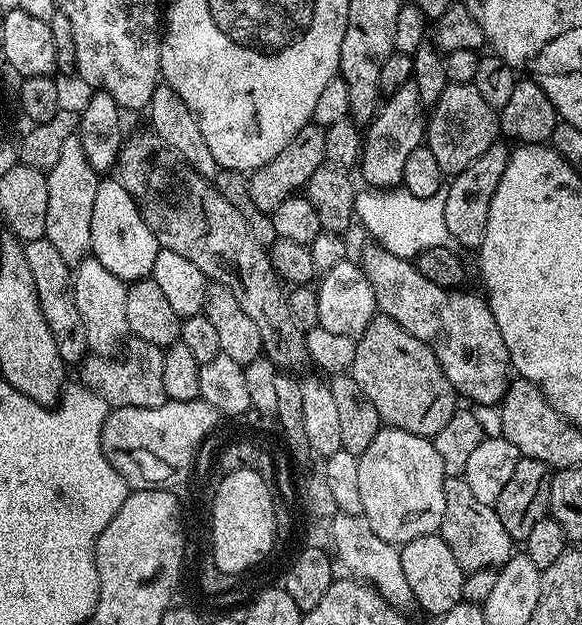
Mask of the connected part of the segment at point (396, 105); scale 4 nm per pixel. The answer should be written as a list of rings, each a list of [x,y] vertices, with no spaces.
[[[416,82],[403,84],[399,92],[388,95],[380,103],[377,115],[368,123],[363,134],[359,171],[373,188],[397,188],[403,183],[403,168],[407,168],[407,159],[411,152],[425,140],[427,106],[421,101]]]

